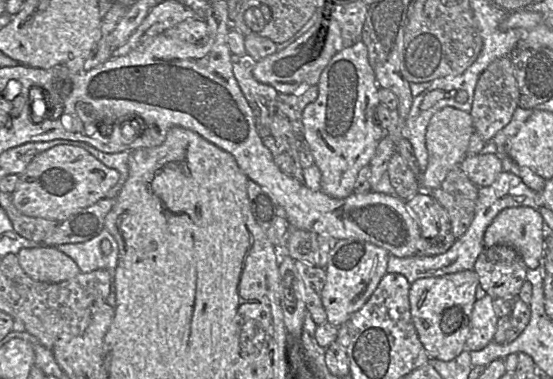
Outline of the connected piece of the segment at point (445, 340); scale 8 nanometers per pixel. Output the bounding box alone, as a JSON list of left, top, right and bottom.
[409,270,479,361]

